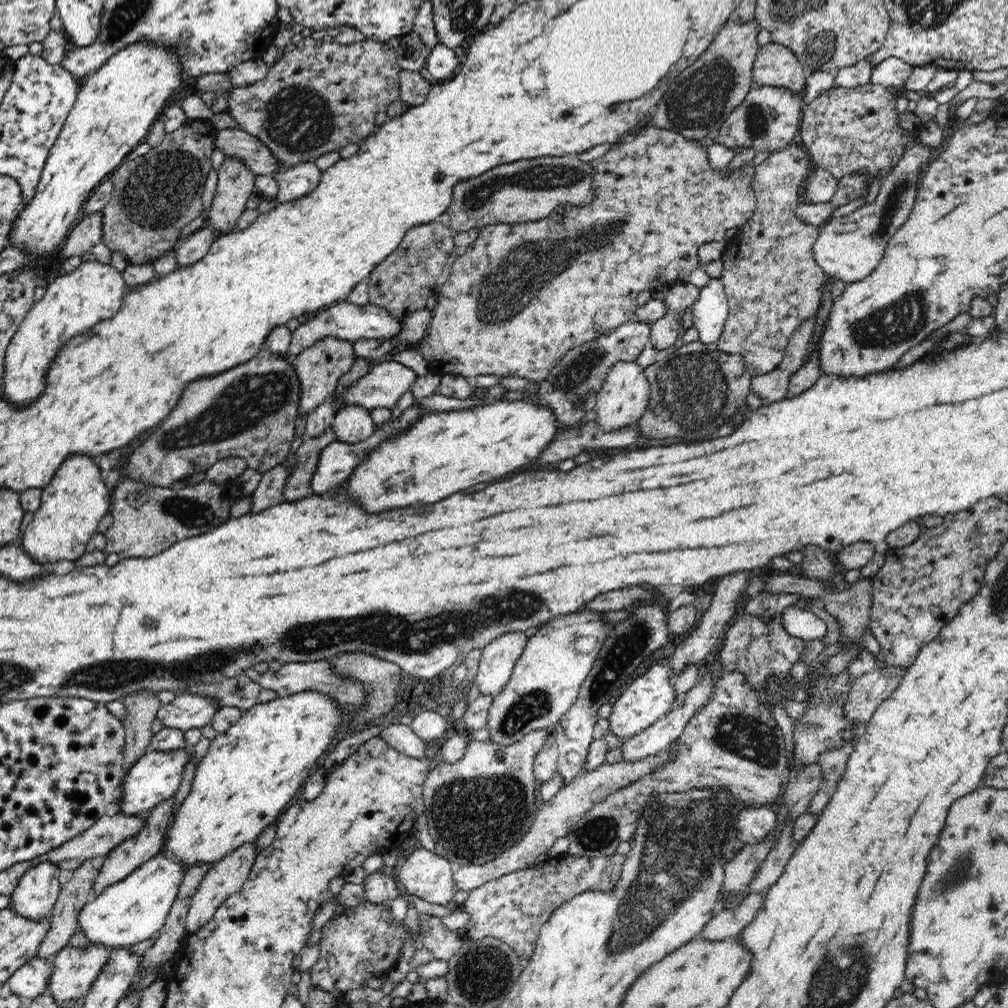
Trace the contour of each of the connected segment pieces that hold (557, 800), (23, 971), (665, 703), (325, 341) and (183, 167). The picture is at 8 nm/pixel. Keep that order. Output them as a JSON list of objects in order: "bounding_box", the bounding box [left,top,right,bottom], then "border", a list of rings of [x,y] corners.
[{"bounding_box":[453,743,674,891],"border":[[[673,743],[664,751],[653,756],[626,763],[600,765],[596,770],[586,771],[576,777],[572,782],[566,783],[550,800],[544,801],[536,810],[533,822],[526,834],[512,848],[508,848],[496,858],[490,859],[484,864],[465,864],[453,869],[453,879],[456,890],[471,891],[487,882],[496,880],[505,874],[526,870],[534,863],[540,854],[546,853],[549,848],[562,836],[567,836],[569,830],[582,818],[594,804],[601,803],[608,794],[620,790],[636,782],[642,776],[653,773],[658,767],[668,764],[674,758]]]},{"bounding_box":[8,958,54,998],"border":[[[32,958],[20,970],[16,970],[16,974],[8,980],[8,986],[15,996],[38,998],[48,993],[52,968],[54,968],[53,958]]]},{"bounding_box":[607,658,675,738],"border":[[[666,658],[654,662],[646,674],[634,679],[626,690],[612,703],[612,712],[607,718],[610,722],[609,732],[628,738],[638,734],[641,730],[652,726],[666,712],[674,708],[675,692],[673,689],[674,676],[671,675],[668,660]]]},{"bounding_box":[290,336,356,416],"border":[[[326,336],[318,342],[314,342],[306,350],[290,358],[292,366],[296,370],[301,386],[301,396],[298,406],[298,416],[307,416],[319,404],[326,401],[338,384],[338,378],[346,374],[352,368],[356,355],[353,349],[353,342],[342,340],[335,336]]]},{"bounding_box":[102,119,219,265],"border":[[[193,119],[173,131],[166,134],[158,148],[151,148],[148,154],[134,160],[124,159],[110,174],[113,193],[102,210],[102,240],[111,251],[124,253],[129,262],[135,265],[151,264],[162,253],[172,250],[179,241],[182,228],[202,216],[204,210],[202,192],[208,172],[213,169],[210,156],[219,130],[209,119]]]}]

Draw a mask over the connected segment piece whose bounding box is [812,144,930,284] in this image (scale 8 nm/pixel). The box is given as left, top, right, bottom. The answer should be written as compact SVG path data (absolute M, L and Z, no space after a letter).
M920 144L909 145L898 166L883 180L874 202L866 203L852 213L834 217L820 227L819 235L814 241L812 250L815 261L825 272L827 279L842 280L848 284L866 278L878 266L888 241L906 222L912 212L920 174L930 158L930 149Z

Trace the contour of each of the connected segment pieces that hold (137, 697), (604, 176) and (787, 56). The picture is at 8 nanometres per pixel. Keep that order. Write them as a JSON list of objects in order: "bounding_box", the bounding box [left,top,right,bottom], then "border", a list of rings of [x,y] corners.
[{"bounding_box":[121,691,162,772],"border":[[[138,691],[121,698],[126,706],[126,718],[123,720],[125,730],[125,749],[123,756],[124,772],[146,754],[151,743],[151,726],[162,703],[158,693]]]},{"bounding_box":[419,124,756,382],"border":[[[648,124],[645,128],[640,129],[640,132],[634,136],[633,139],[627,139],[625,141],[620,141],[617,144],[614,144],[612,149],[609,152],[606,152],[604,156],[599,157],[591,162],[593,168],[593,181],[591,184],[591,190],[595,192],[595,199],[590,201],[587,205],[580,205],[579,207],[574,207],[574,205],[560,205],[550,217],[546,217],[543,219],[538,219],[536,221],[528,221],[521,222],[516,224],[508,224],[508,223],[498,223],[492,225],[483,226],[478,233],[478,236],[474,239],[474,242],[471,242],[471,245],[467,247],[465,250],[461,251],[460,254],[454,259],[450,278],[448,278],[448,282],[442,286],[442,289],[438,292],[437,296],[437,306],[431,311],[431,321],[427,330],[427,335],[422,338],[422,341],[419,341],[419,351],[420,354],[426,359],[428,363],[428,368],[430,373],[434,373],[435,375],[440,374],[442,377],[444,375],[462,375],[468,379],[472,379],[478,374],[492,374],[492,376],[518,376],[518,378],[526,378],[526,380],[530,380],[530,382],[538,382],[543,381],[550,372],[551,368],[554,368],[554,365],[557,365],[566,354],[568,349],[575,347],[576,345],[585,343],[586,341],[591,341],[596,337],[601,337],[602,335],[607,335],[608,333],[613,333],[615,328],[618,328],[621,324],[625,322],[632,321],[635,316],[635,310],[638,306],[636,297],[639,292],[642,291],[650,291],[655,293],[661,289],[662,284],[666,284],[666,282],[688,282],[688,277],[690,276],[690,272],[698,266],[698,258],[697,258],[697,250],[701,244],[710,241],[722,241],[724,235],[726,234],[726,230],[730,230],[730,228],[740,228],[752,215],[755,209],[755,196],[751,189],[751,182],[753,179],[753,172],[756,165],[752,165],[752,162],[746,162],[741,167],[735,169],[733,172],[727,171],[726,166],[721,169],[712,169],[708,164],[708,157],[706,148],[699,144],[700,141],[688,141],[688,139],[684,139],[682,135],[677,134],[677,132],[658,128],[654,124]]]},{"bounding_box":[753,43,807,97],"border":[[[769,43],[758,50],[755,58],[753,82],[761,87],[786,87],[794,96],[802,97],[807,77],[790,49]]]}]

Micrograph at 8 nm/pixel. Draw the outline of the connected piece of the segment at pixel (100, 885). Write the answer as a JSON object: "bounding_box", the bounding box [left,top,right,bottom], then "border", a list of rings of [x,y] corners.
{"bounding_box":[93,797,175,896],"border":[[[175,797],[167,798],[153,806],[146,814],[145,825],[139,830],[137,835],[126,839],[118,846],[115,846],[104,861],[102,868],[98,871],[96,878],[93,880],[93,888],[96,896],[98,896],[108,885],[121,881],[126,878],[132,871],[136,870],[141,864],[148,862],[150,858],[162,851],[165,834],[167,833],[169,824],[173,820]]]}

